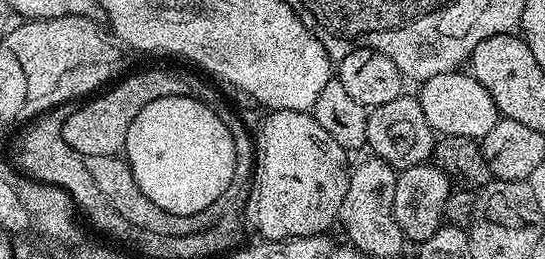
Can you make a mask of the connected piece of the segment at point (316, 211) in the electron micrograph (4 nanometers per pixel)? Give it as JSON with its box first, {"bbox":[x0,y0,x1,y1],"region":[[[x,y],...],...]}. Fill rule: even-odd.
{"bbox":[252,110,352,243],"region":[[[271,110],[270,115],[266,119],[266,124],[262,127],[262,139],[260,135],[260,166],[256,171],[256,198],[252,203],[252,213],[254,211],[254,223],[258,226],[258,231],[263,240],[272,243],[284,243],[288,239],[299,239],[300,237],[308,237],[309,235],[321,235],[329,232],[330,226],[338,223],[338,214],[340,213],[340,205],[344,205],[344,193],[348,193],[348,181],[352,170],[352,163],[349,163],[348,153],[340,145],[336,145],[336,141],[332,141],[332,137],[328,137],[328,133],[324,133],[324,129],[320,129],[320,125],[314,120],[313,114],[305,111],[276,111]]]}

